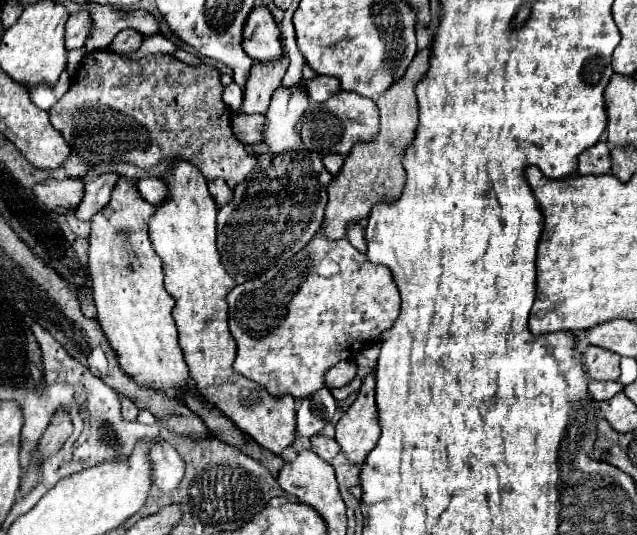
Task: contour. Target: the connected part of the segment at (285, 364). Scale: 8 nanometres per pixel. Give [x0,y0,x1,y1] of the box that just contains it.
[228,234,400,398]

